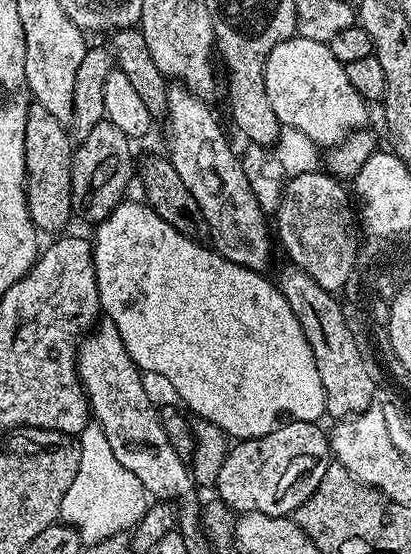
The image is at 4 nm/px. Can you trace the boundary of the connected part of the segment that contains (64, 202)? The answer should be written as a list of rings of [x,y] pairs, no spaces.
[[[37,103],[31,104],[26,116],[26,202],[34,226],[43,234],[58,235],[72,218],[72,163],[74,149],[66,138],[63,122]]]

